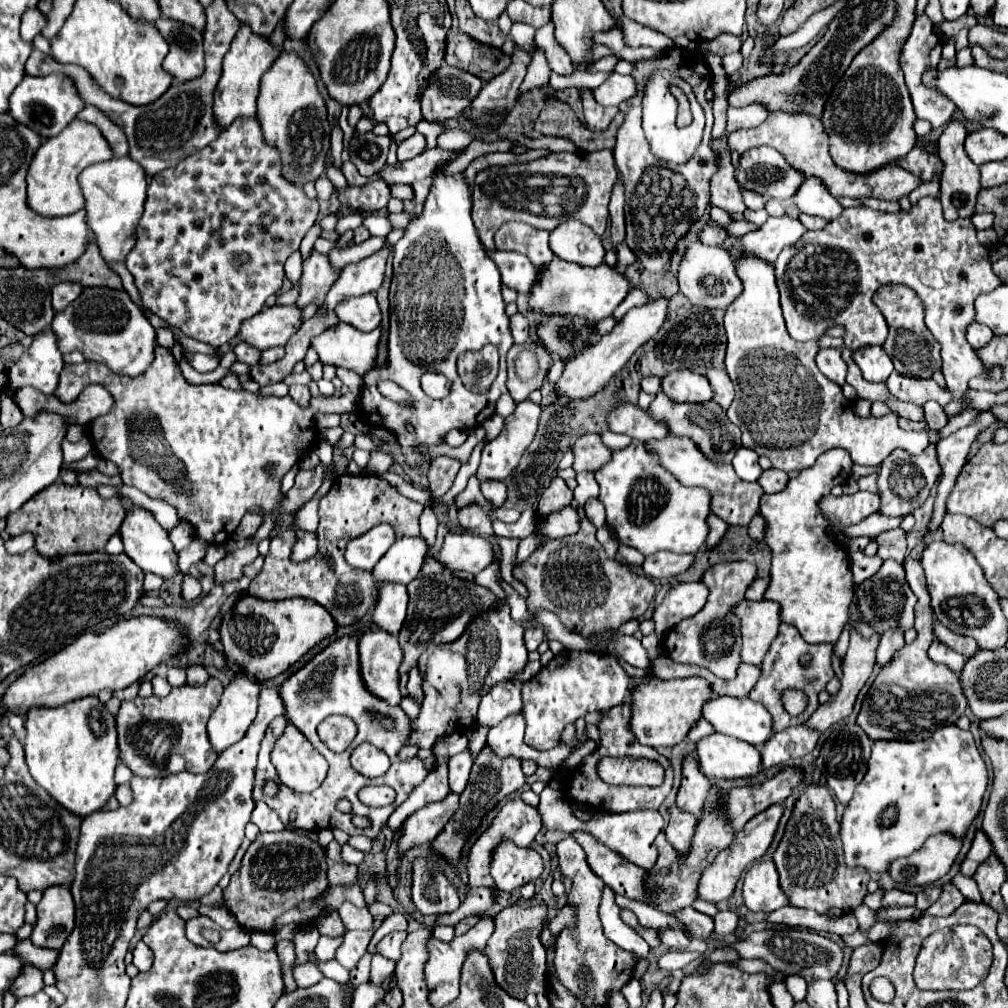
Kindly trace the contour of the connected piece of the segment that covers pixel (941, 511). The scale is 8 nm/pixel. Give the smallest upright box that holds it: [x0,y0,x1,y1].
[929,411,997,531]

